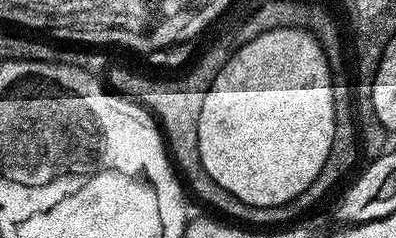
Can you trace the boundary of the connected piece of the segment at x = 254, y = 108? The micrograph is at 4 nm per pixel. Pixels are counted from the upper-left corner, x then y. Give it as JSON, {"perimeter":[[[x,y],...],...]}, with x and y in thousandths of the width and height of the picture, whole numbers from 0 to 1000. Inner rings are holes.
{"perimeter":[[[753,109],[674,126],[652,147],[649,160],[624,164],[614,189],[616,197],[588,244],[583,231],[581,256],[568,273],[566,332],[533,366],[530,387],[520,387],[520,420],[510,433],[510,487],[500,487],[500,639],[510,655],[510,706],[520,706],[525,735],[553,782],[571,790],[571,807],[601,824],[601,840],[662,874],[710,866],[742,840],[763,807],[773,807],[773,790],[783,790],[783,773],[793,773],[793,756],[803,739],[803,723],[813,723],[813,706],[833,655],[833,622],[848,588],[848,466],[854,450],[838,382],[843,324],[838,328],[838,294],[828,282],[833,248],[818,206],[808,197],[806,160],[780,126]]]}

